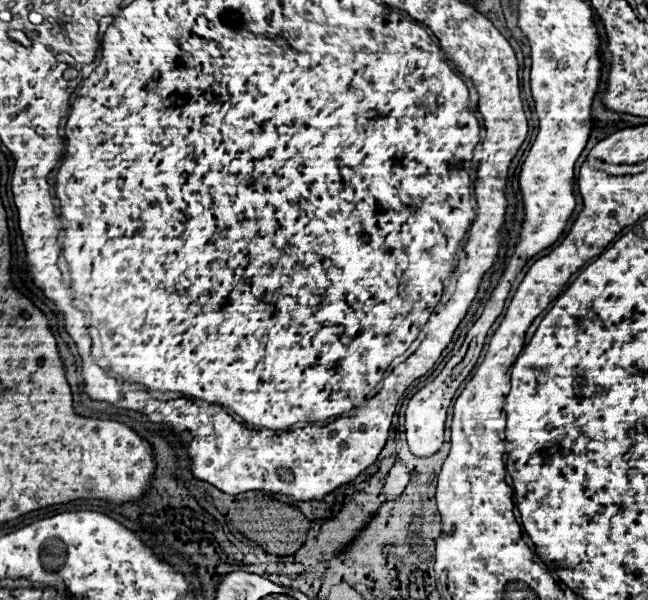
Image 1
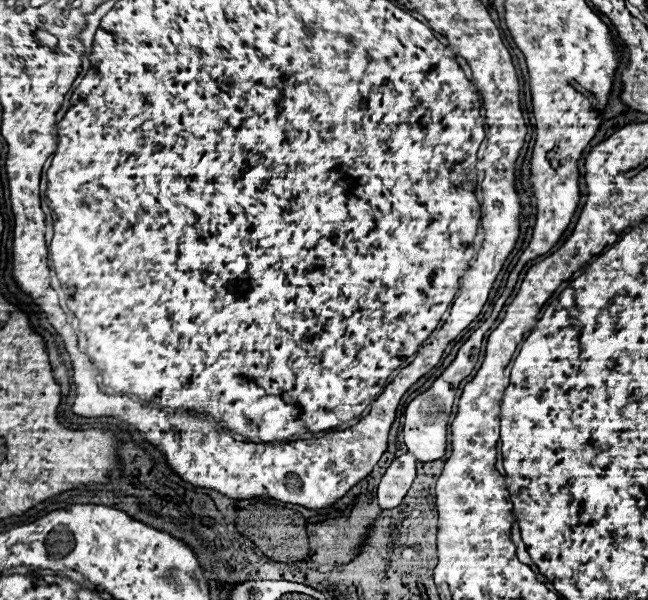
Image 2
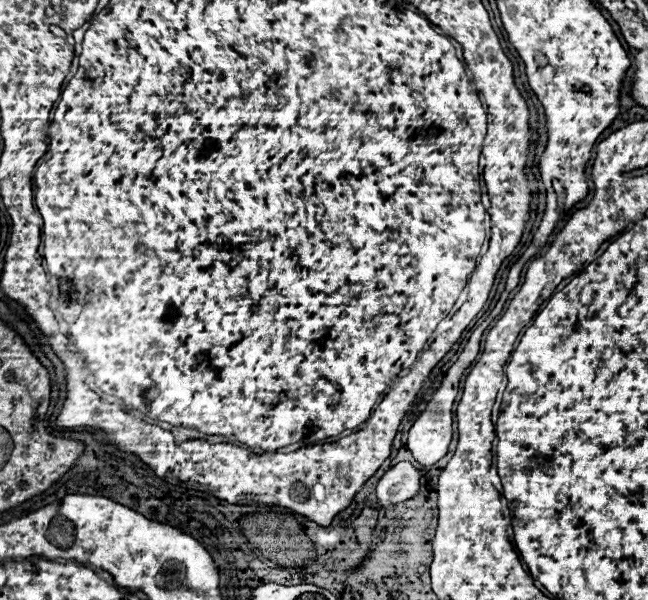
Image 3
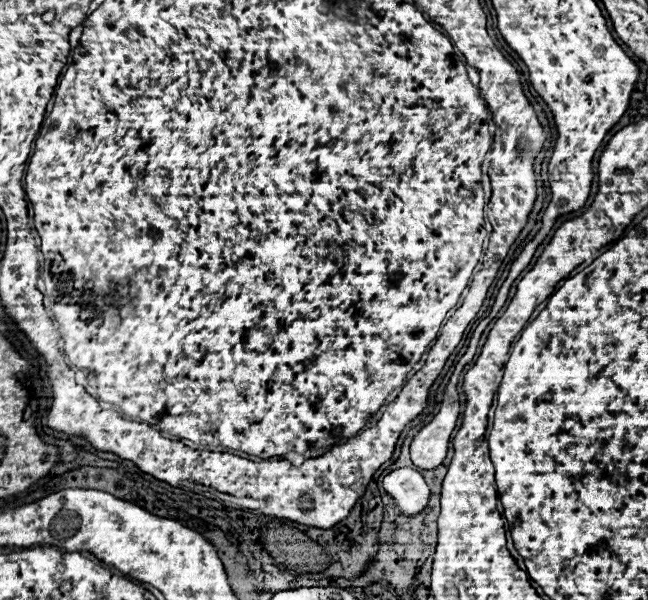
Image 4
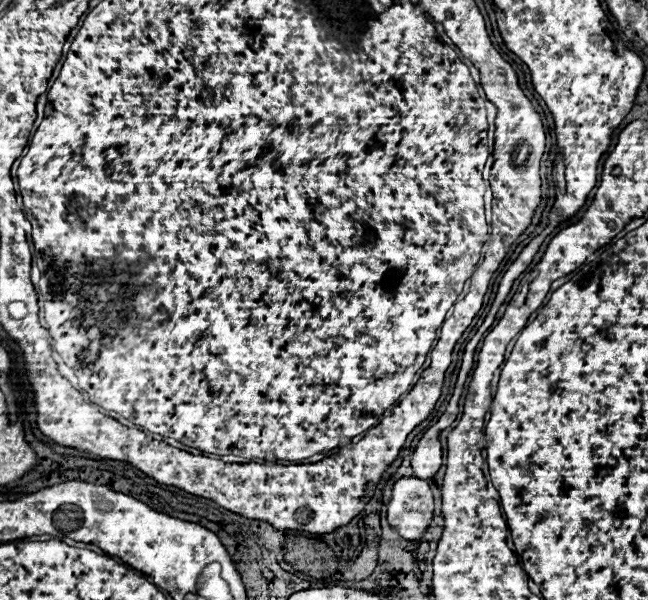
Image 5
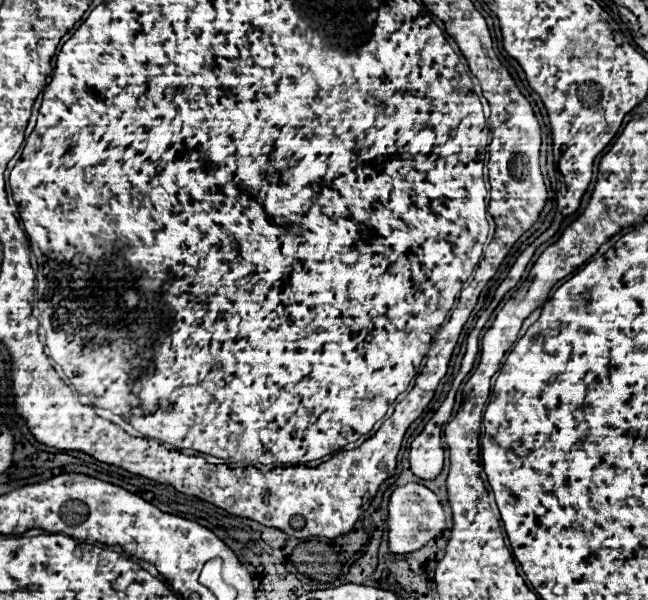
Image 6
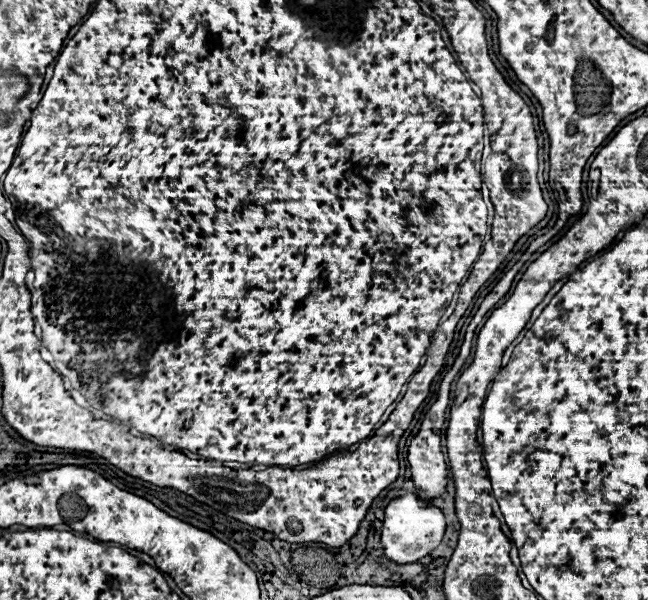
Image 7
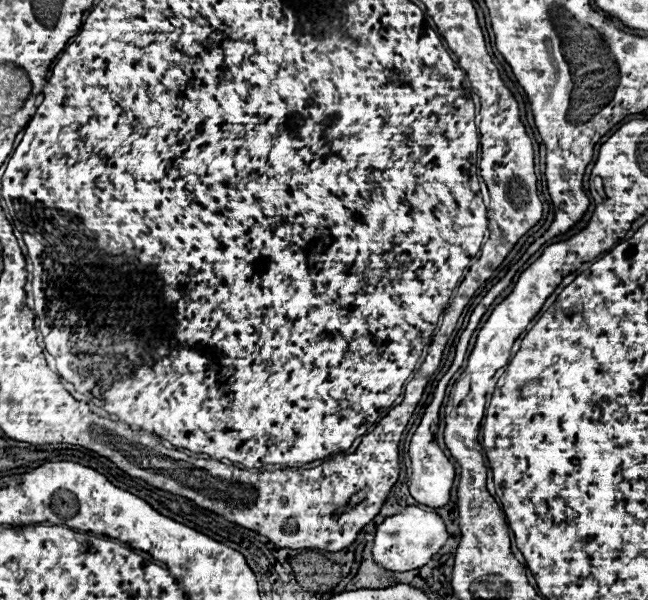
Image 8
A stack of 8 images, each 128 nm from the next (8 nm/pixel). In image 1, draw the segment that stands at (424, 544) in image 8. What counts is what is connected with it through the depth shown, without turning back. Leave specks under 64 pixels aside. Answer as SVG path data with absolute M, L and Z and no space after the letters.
M396 462L396 464L392 466L392 470L388 472L386 484L384 484L384 488L382 488L384 496L386 496L388 500L400 496L400 494L404 492L404 488L406 488L408 480L410 480L410 472L408 472L408 468L406 468L402 462Z

